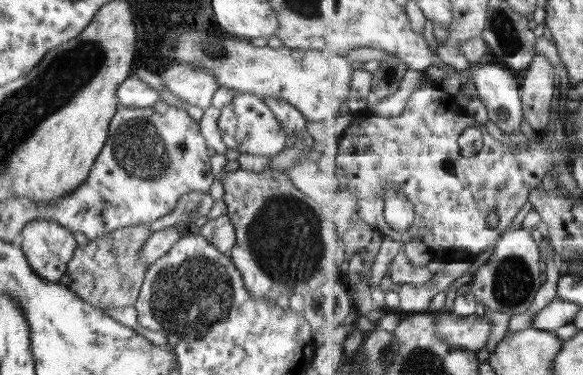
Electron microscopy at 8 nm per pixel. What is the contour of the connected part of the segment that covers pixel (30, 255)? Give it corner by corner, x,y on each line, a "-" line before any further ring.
43,219
24,224
19,242
31,269
49,283
59,282
78,246
71,230

